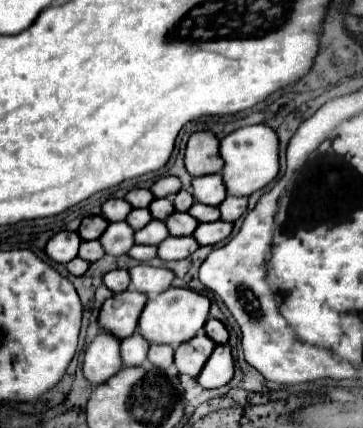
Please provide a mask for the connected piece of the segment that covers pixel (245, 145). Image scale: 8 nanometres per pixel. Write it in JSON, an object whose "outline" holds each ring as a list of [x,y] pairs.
{"outline":[[[267,125],[241,127],[229,133],[225,139],[221,139],[221,157],[225,161],[221,175],[225,181],[227,193],[237,197],[251,195],[253,191],[267,187],[279,173],[279,137]]]}

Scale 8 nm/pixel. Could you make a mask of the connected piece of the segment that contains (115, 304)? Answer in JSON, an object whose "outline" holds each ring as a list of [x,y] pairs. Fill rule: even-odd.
{"outline":[[[123,291],[107,299],[99,313],[99,323],[103,329],[115,333],[115,337],[125,339],[137,329],[141,309],[145,307],[147,297],[137,291]]]}

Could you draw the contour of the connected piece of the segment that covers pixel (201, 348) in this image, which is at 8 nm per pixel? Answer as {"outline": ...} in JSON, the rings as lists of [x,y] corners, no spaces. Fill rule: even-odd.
{"outline":[[[199,333],[197,337],[181,343],[175,349],[175,365],[177,365],[179,373],[197,377],[213,349],[215,349],[215,343],[205,333]]]}

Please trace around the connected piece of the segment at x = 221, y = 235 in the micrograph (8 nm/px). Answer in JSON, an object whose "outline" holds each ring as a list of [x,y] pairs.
{"outline":[[[213,221],[213,223],[199,223],[199,227],[195,229],[193,237],[201,243],[201,245],[215,245],[221,243],[223,239],[227,239],[231,235],[233,225],[229,221]]]}

